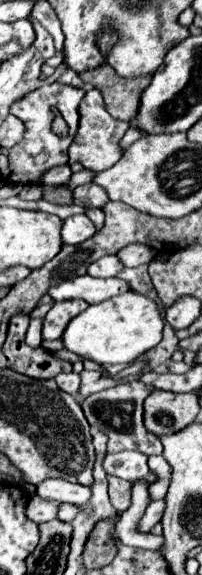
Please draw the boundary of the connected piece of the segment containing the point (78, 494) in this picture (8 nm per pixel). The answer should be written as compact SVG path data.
M46 479L36 487L36 493L44 499L54 499L60 503L72 503L72 505L84 505L92 497L92 489L70 483L66 479Z

